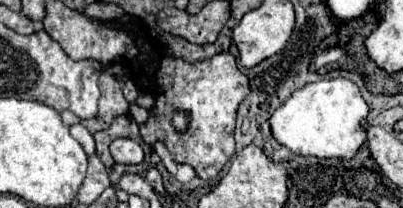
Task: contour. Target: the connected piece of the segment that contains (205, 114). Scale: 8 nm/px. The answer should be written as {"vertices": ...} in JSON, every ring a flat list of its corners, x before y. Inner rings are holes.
{"vertices":[[223,52,195,64,179,58,163,58,157,72,157,84,159,88,155,96,155,108,149,112,147,122,139,126,139,136,151,148,157,140,161,140,171,152,173,160,177,164,189,164,199,178,215,178,235,154,235,114,239,104,249,94,249,80,237,68,235,56],[177,110,187,110,191,116,191,124,185,134,175,132,171,126,171,118]]}

